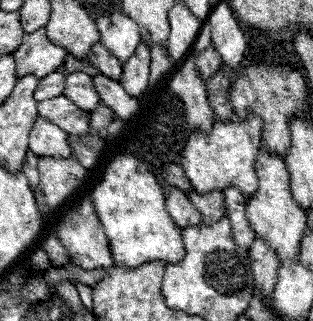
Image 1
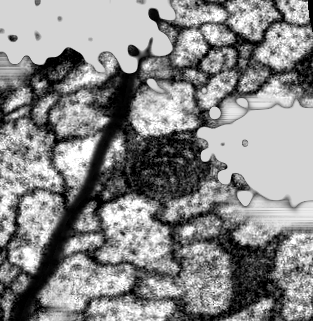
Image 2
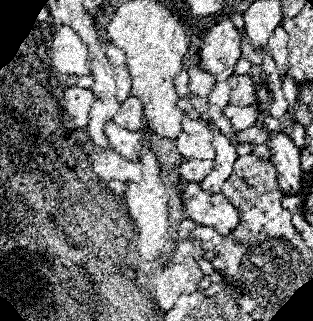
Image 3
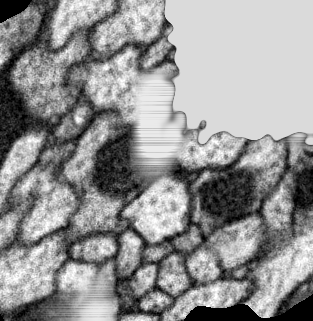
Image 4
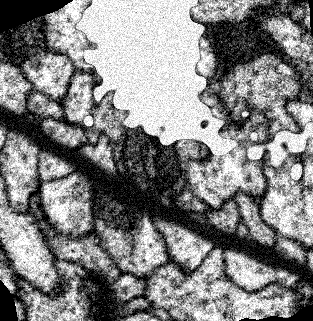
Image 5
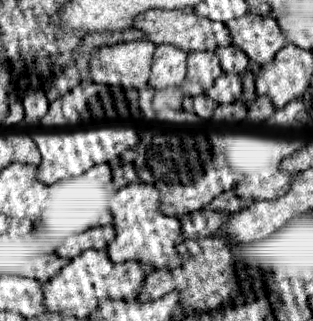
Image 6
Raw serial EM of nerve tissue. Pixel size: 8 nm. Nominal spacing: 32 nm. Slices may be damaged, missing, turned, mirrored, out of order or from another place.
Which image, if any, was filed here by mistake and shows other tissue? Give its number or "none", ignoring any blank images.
3

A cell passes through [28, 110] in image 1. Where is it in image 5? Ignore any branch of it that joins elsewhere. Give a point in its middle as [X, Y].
[19, 157]

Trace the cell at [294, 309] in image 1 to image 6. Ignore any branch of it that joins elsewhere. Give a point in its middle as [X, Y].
[8, 292]

